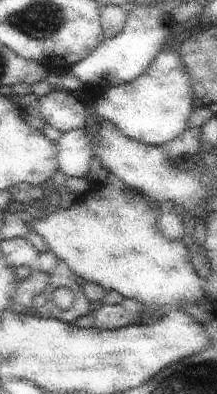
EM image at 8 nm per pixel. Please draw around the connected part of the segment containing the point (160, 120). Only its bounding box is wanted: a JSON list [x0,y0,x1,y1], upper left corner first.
[95,48,195,147]

